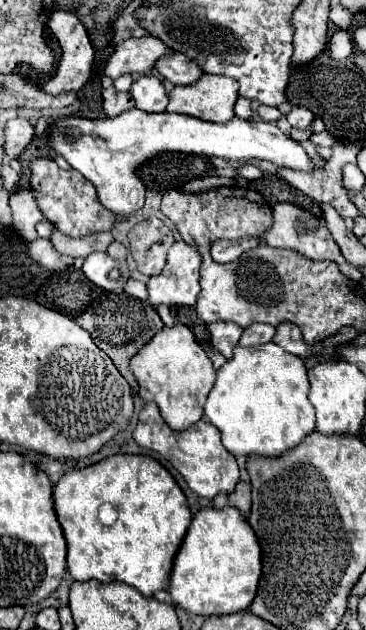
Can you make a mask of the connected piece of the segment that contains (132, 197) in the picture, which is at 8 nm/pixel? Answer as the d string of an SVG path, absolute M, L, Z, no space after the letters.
M133 108L129 112L119 114L117 118L105 118L105 120L57 118L49 126L49 132L51 132L51 148L55 148L57 154L61 154L75 170L79 170L95 186L99 202L103 204L103 208L111 210L117 218L135 216L143 208L145 190L141 190L141 180L135 172L145 160L149 160L151 156L161 154L161 152L187 152L187 154L217 156L217 158L237 160L237 162L269 160L269 162L275 162L279 166L293 168L293 170L311 170L311 168L315 168L315 164L309 160L309 156L305 154L301 144L295 142L293 138L285 136L275 124L263 122L263 120L241 120L237 116L231 118L229 122L225 122L225 124L213 124L213 122L205 122L205 120L191 118L191 116L185 116L185 114L169 114L169 112L147 114L147 112L141 112L141 110Z

